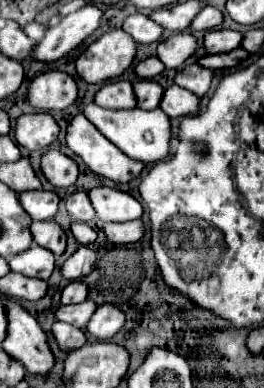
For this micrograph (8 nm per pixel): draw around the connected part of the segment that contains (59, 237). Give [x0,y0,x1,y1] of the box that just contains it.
[30,219,66,257]

